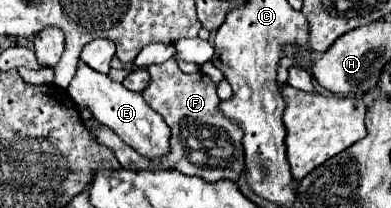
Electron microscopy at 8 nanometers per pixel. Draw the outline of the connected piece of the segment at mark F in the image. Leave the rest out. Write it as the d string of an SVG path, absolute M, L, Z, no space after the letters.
M168 59L166 63L160 65L150 65L150 83L142 91L142 97L146 103L156 109L162 119L168 123L172 129L172 151L162 159L162 161L148 161L142 155L138 155L132 147L128 147L112 129L96 123L86 123L88 131L96 137L98 143L104 143L116 153L116 159L124 169L176 169L184 175L194 175L200 177L208 183L214 181L238 181L240 173L244 171L244 149L242 149L242 131L230 123L218 109L218 95L216 95L216 85L212 79L200 71L196 73L182 73L176 65L174 59Z

